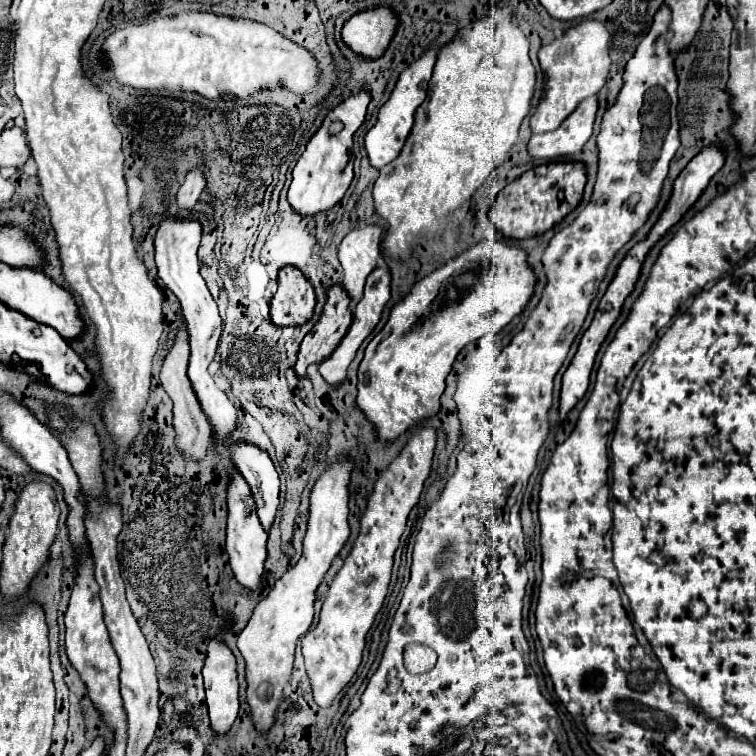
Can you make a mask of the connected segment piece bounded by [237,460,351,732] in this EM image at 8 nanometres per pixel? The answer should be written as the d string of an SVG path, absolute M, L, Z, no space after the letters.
M337 460L321 474L311 492L311 514L303 540L303 556L275 582L271 592L253 610L245 630L239 634L237 646L247 664L247 702L251 706L253 726L257 726L259 732L269 732L277 722L277 710L283 702L283 688L289 684L293 674L297 640L309 632L313 624L315 592L323 582L333 558L341 552L349 538L349 472L351 464L347 460Z

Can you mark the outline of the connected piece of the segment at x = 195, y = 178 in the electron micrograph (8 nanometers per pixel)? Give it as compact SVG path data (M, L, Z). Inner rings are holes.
M193 168L187 174L185 182L181 184L181 188L177 192L177 206L181 210L193 210L193 206L197 204L203 188L205 188L205 178L203 178L203 174L197 168Z

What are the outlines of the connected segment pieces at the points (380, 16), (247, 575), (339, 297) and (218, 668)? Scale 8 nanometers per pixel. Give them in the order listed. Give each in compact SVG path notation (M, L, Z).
M387 8L359 12L345 22L343 42L361 56L379 58L385 52L389 40L393 38L395 28L397 18Z
M233 474L233 480L227 488L227 504L229 504L229 518L227 518L229 564L233 568L237 582L243 588L259 590L259 584L261 584L263 572L265 572L265 560L267 560L267 532L259 524L253 496L241 474Z
M333 286L329 288L327 296L329 298L319 322L307 332L301 342L299 358L295 364L295 374L299 378L307 376L307 368L311 364L321 364L329 354L333 354L333 348L337 348L349 330L353 316L349 312L347 292L341 286Z
M213 638L209 642L207 660L203 666L203 680L211 728L215 734L221 736L229 732L239 714L239 686L235 656L219 638Z

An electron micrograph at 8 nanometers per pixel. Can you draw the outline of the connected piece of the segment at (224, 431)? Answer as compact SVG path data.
M163 220L157 228L155 236L155 262L161 280L165 286L179 298L183 316L189 330L189 342L191 342L191 358L189 358L189 380L193 384L193 390L197 394L197 400L203 408L203 412L209 418L211 430L213 430L213 444L227 446L231 442L231 434L237 430L237 408L227 398L227 394L215 384L213 376L209 374L209 364L213 362L213 356L217 352L217 342L223 330L223 320L219 316L217 304L211 298L205 280L199 274L199 250L201 242L201 224L195 220L179 222L179 220Z

